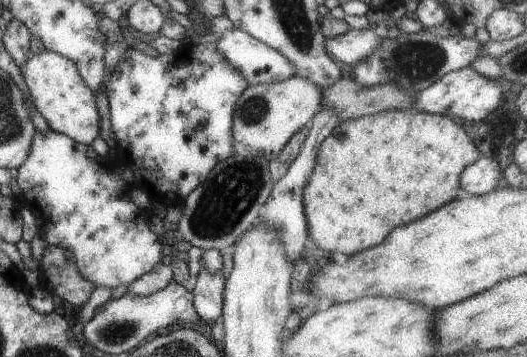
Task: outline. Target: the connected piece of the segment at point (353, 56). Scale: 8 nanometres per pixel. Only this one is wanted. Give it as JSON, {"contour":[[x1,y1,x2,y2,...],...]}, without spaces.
{"contour":[[349,29,348,32,342,33,338,37,325,39,324,49,327,56,332,59,350,64,358,63,360,59,368,57,372,51,377,51,379,47,379,38,374,31,367,29]]}

